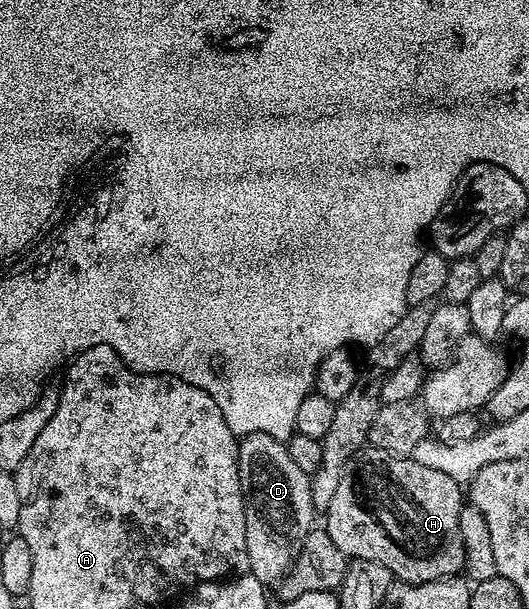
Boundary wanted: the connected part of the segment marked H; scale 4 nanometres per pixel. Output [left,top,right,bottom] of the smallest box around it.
[325,445,465,583]

